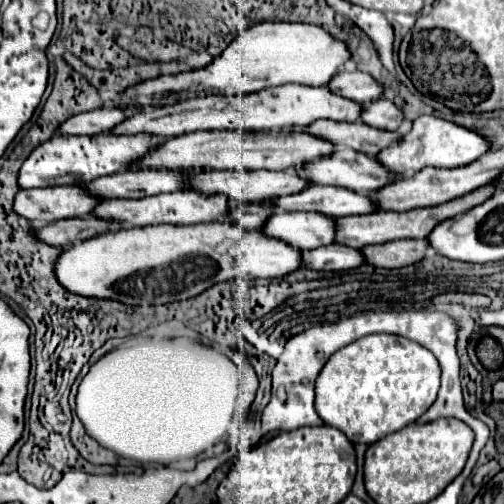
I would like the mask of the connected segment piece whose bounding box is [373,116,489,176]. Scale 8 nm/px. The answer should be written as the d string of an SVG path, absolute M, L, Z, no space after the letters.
M419 116L413 120L413 126L407 134L403 134L395 144L383 148L373 158L385 166L389 172L397 176L409 176L419 172L421 168L433 166L433 168L459 168L467 166L469 162L475 162L481 154L485 154L489 144L475 132L457 126L453 122L435 118L435 116Z

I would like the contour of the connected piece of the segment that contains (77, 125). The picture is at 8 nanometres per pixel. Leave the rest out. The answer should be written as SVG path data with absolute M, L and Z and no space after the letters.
M101 106L97 110L67 118L57 128L57 132L61 136L97 136L111 130L121 120L125 120L125 110L113 110L113 106Z

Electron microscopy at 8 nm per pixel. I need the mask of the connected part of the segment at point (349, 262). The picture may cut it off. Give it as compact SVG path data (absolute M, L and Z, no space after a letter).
M327 244L315 250L301 250L301 258L305 268L309 270L329 270L329 272L343 272L365 264L365 258L359 250L349 250L347 246Z

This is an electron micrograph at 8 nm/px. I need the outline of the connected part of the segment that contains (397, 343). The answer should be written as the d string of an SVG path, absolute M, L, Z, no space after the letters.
M371 334L337 350L315 382L319 418L341 430L349 442L373 444L415 422L435 402L441 366L419 344L391 334Z

